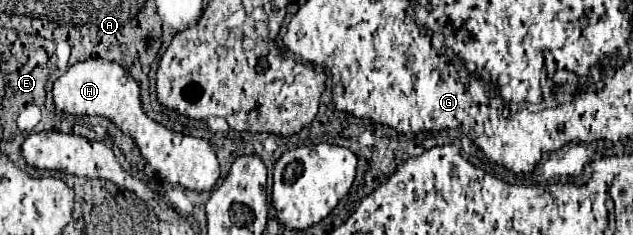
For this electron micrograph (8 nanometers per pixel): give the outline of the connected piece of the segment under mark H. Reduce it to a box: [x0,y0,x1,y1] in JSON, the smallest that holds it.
[53,59,219,191]

